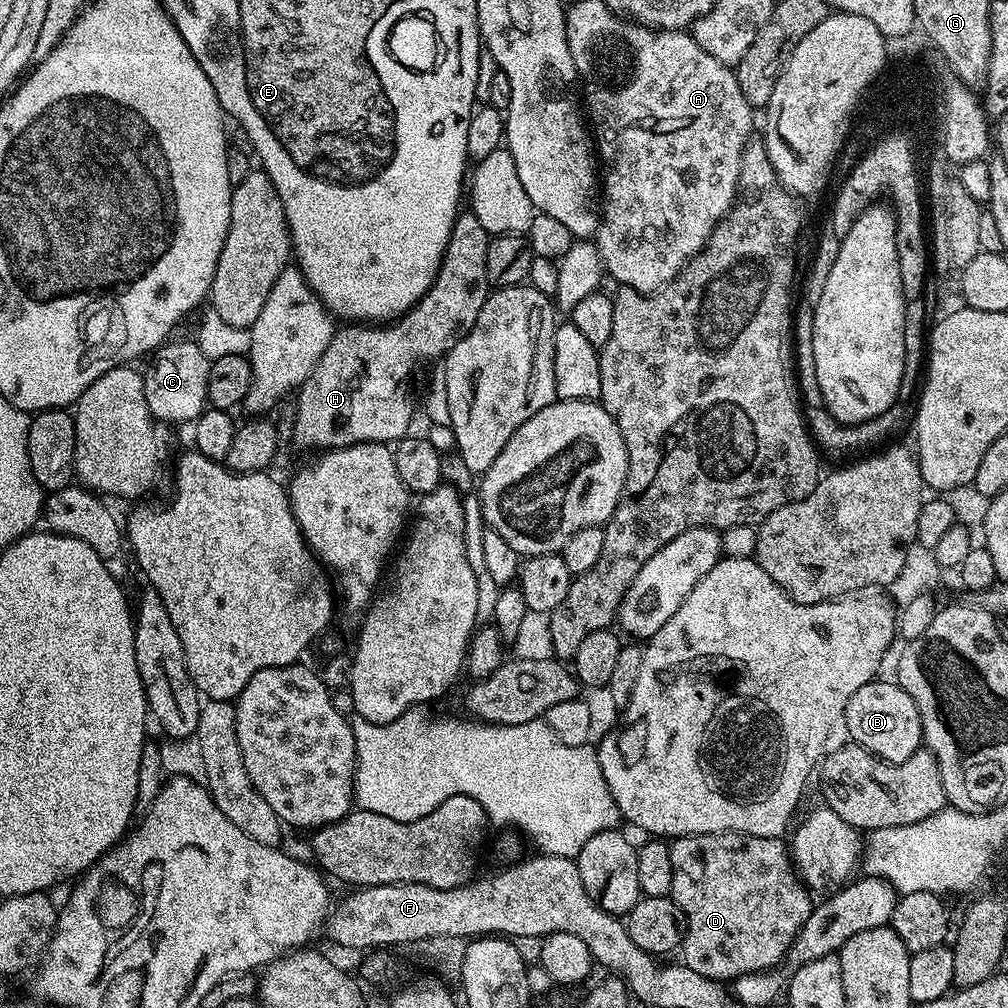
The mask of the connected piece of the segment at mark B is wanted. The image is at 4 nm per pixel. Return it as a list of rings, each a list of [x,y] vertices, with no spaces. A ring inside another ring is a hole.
[[[877,678],[870,681],[866,686],[862,686],[862,690],[857,690],[850,698],[850,702],[844,711],[843,727],[848,727],[848,732],[853,741],[862,745],[866,750],[870,750],[874,755],[886,760],[890,764],[901,764],[906,762],[906,758],[910,758],[910,754],[914,754],[922,747],[924,735],[922,734],[922,718],[918,714],[918,706],[914,706],[914,698],[910,698],[910,694],[906,694],[906,690],[902,690],[900,685],[895,682],[887,684],[883,678]]]

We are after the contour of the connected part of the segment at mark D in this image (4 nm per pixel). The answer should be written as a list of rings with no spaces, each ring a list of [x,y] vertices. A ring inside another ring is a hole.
[[[707,832],[697,836],[678,836],[670,844],[670,866],[674,866],[674,882],[670,895],[684,915],[684,943],[682,945],[684,956],[682,956],[682,963],[690,966],[690,970],[695,970],[696,973],[711,980],[731,982],[737,980],[739,976],[775,969],[779,965],[776,963],[779,960],[781,963],[787,957],[794,938],[802,930],[806,918],[810,918],[814,907],[813,893],[796,875],[789,845],[780,838],[758,838],[757,836],[747,836],[741,832]]]

